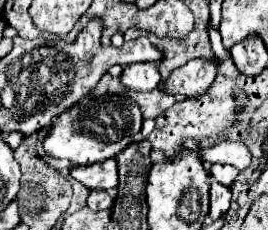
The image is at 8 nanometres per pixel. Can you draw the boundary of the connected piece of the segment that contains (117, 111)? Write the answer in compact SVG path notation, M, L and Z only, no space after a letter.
M121 95L85 97L73 107L65 109L57 121L51 123L49 135L43 139L43 149L49 157L67 159L75 167L91 165L109 157L115 157L121 149L133 143L133 137L141 131L143 117L135 101Z

